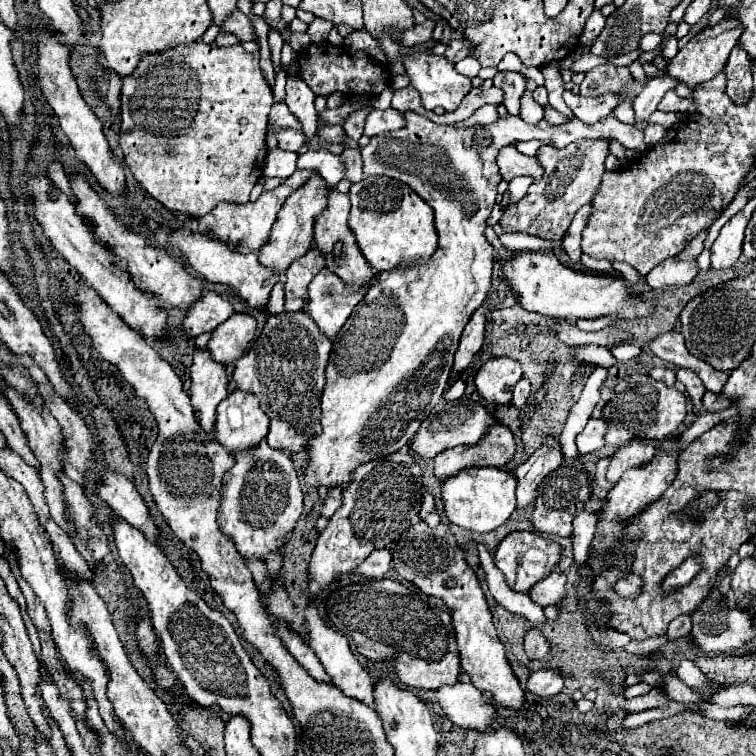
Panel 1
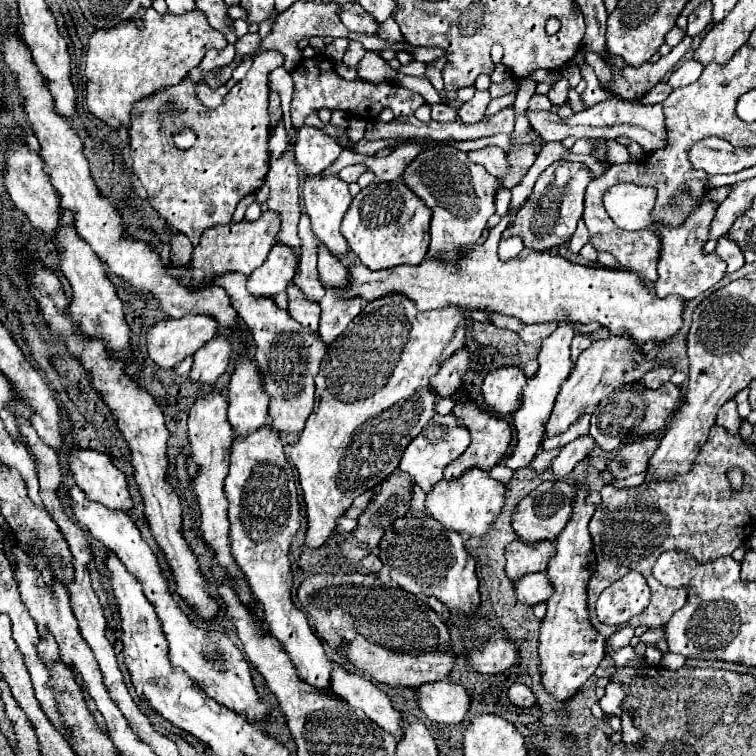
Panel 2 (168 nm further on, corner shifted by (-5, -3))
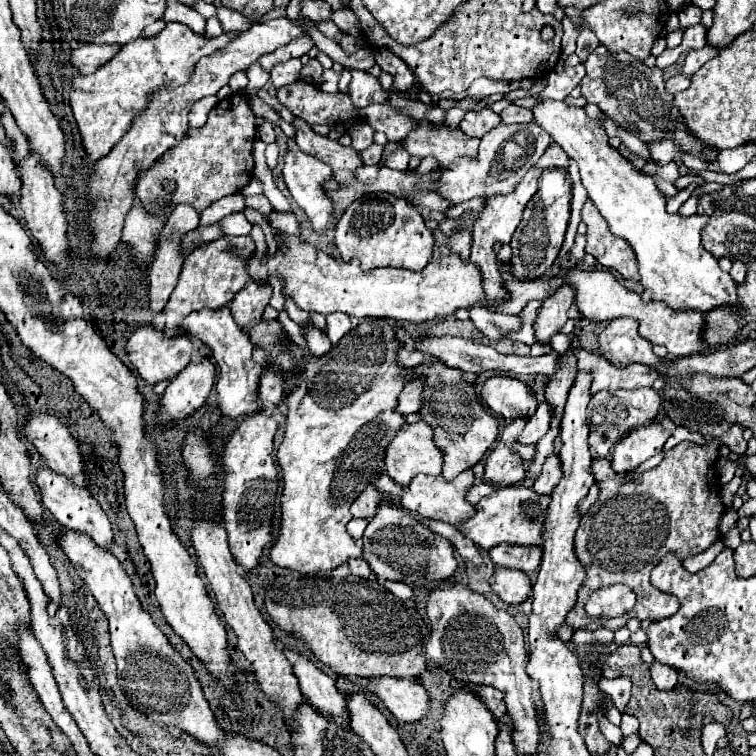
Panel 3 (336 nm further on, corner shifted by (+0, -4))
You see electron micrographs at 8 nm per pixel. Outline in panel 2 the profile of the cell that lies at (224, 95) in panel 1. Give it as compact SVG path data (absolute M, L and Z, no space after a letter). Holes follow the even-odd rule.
M261 50L253 56L253 66L243 80L239 80L229 96L223 98L221 106L211 110L207 108L195 92L195 80L185 76L179 84L171 88L163 88L163 92L155 92L133 104L131 108L131 124L129 124L129 154L133 158L133 172L147 190L151 206L169 222L171 228L189 236L193 246L199 244L201 234L215 224L227 224L233 218L235 206L239 200L251 192L257 192L267 176L269 168L269 80L267 74L283 64L283 54L275 50ZM179 128L191 128L197 136L197 142L189 150L181 150L175 146L173 136Z

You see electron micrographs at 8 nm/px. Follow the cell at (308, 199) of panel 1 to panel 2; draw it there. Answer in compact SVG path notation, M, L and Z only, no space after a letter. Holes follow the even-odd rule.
M275 244L267 256L267 260L257 268L249 280L247 290L253 296L269 296L273 298L279 292L285 292L287 284L293 280L297 272L297 256L291 248L283 248L283 244Z

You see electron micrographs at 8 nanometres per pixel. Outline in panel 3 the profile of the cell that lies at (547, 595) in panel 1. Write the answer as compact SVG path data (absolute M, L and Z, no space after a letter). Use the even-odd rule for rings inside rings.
M496 567L494 575L490 577L490 587L502 601L506 601L510 605L518 605L518 603L526 601L532 593L530 577L518 569Z

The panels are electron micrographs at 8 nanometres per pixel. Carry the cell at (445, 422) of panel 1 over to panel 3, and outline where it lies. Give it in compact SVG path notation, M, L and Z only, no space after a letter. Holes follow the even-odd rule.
M428 423L402 425L394 441L386 445L386 471L398 485L408 485L414 475L440 475L442 453L432 441Z

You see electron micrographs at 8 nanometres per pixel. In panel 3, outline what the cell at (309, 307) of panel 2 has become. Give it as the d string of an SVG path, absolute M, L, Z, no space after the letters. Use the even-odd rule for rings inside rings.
M302 327L302 333L304 333L304 339L306 339L310 351L316 357L322 357L324 353L328 353L332 349L332 343L328 341L326 333L320 331L318 327Z

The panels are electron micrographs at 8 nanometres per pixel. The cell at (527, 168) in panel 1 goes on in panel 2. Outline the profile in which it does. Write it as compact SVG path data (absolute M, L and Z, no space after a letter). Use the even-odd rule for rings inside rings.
M487 146L475 152L469 152L469 158L481 166L485 166L485 170L493 176L505 176L511 170L511 164L507 160L507 152L499 146Z

